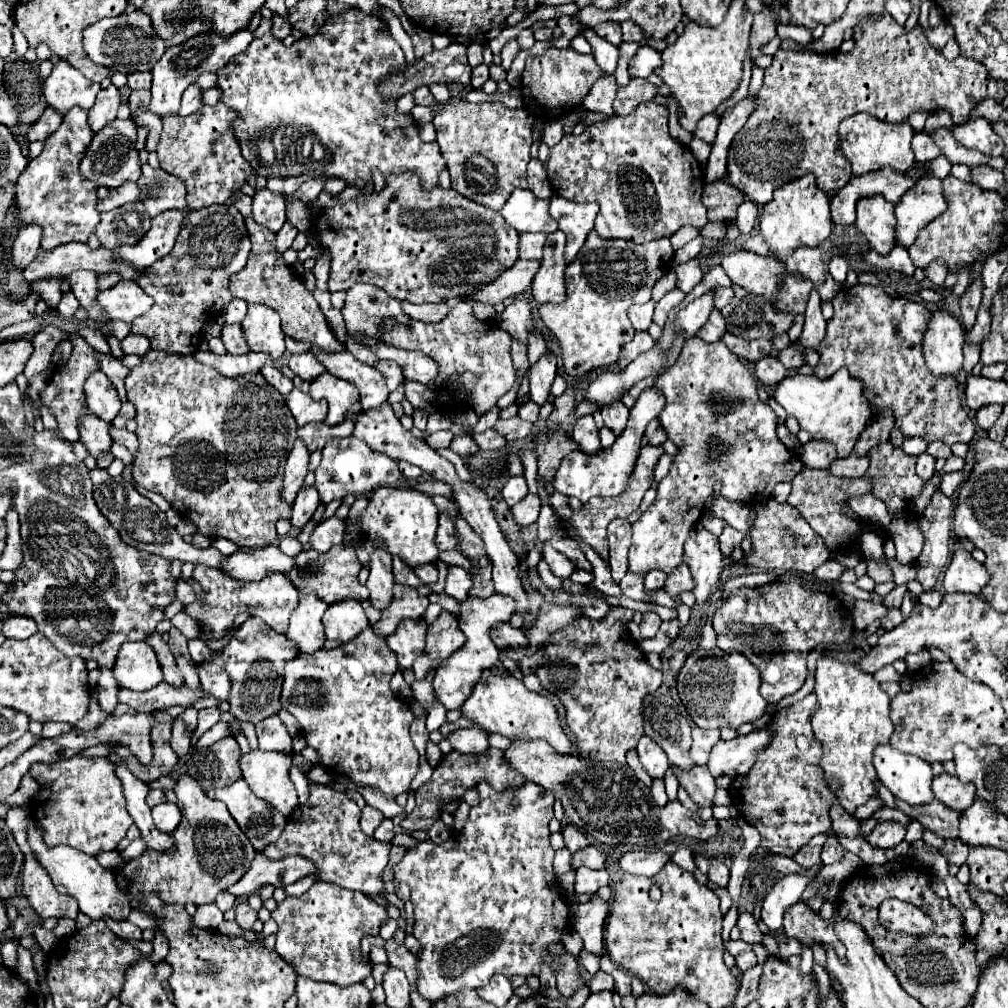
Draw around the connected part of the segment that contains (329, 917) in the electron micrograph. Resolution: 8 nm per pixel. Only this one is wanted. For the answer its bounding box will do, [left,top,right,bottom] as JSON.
[272,880,388,986]

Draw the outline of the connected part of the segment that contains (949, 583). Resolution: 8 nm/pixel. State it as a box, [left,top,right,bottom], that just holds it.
[944,536,990,594]

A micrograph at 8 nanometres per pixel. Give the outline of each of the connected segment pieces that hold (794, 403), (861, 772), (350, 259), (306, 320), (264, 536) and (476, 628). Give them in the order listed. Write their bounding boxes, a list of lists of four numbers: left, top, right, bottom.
[[774,368,872,458],[812,656,894,816],[312,172,518,304],[230,192,344,352],[126,350,298,548],[434,596,514,710]]

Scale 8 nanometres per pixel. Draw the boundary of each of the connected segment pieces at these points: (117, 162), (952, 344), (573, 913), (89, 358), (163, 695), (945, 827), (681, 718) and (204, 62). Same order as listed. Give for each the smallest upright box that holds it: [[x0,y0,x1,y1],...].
[[80,124,140,188],[922,308,964,376],[570,894,608,956],[40,336,98,442],[118,682,206,712],[896,800,958,838],[644,704,696,768],[150,30,254,116]]

